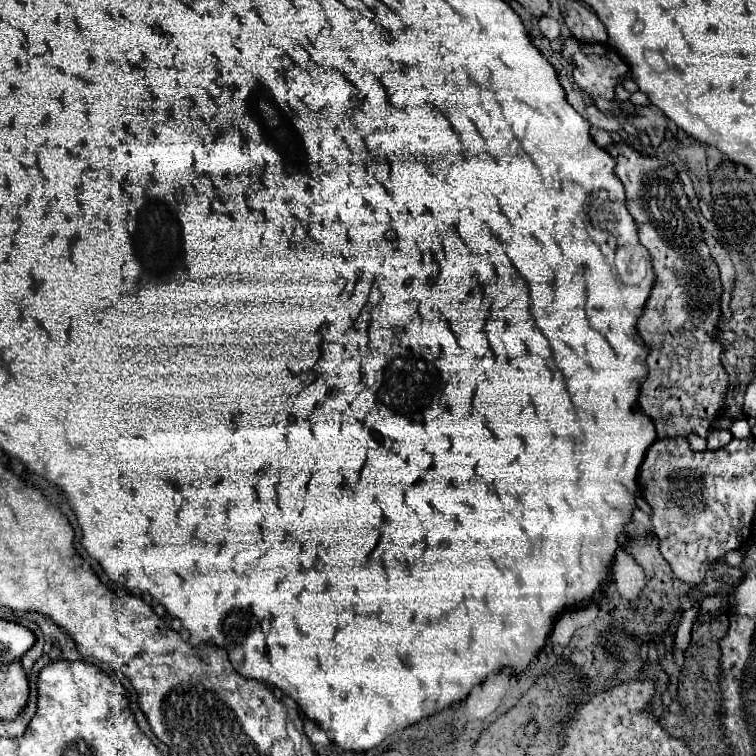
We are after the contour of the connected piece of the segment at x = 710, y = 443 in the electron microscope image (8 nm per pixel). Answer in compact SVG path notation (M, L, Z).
M713 428L713 430L709 430L709 436L707 436L707 448L709 450L717 450L717 448L723 448L725 444L729 444L729 440L731 440L733 436L731 436L731 432L729 430L723 430L723 428Z

